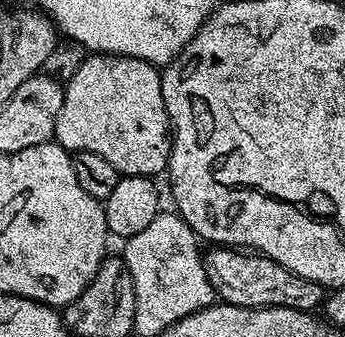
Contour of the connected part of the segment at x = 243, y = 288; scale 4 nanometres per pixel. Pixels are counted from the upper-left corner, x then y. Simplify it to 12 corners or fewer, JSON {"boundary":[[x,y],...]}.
{"boundary":[[236,247],[204,253],[225,305],[316,311],[325,286]]}

